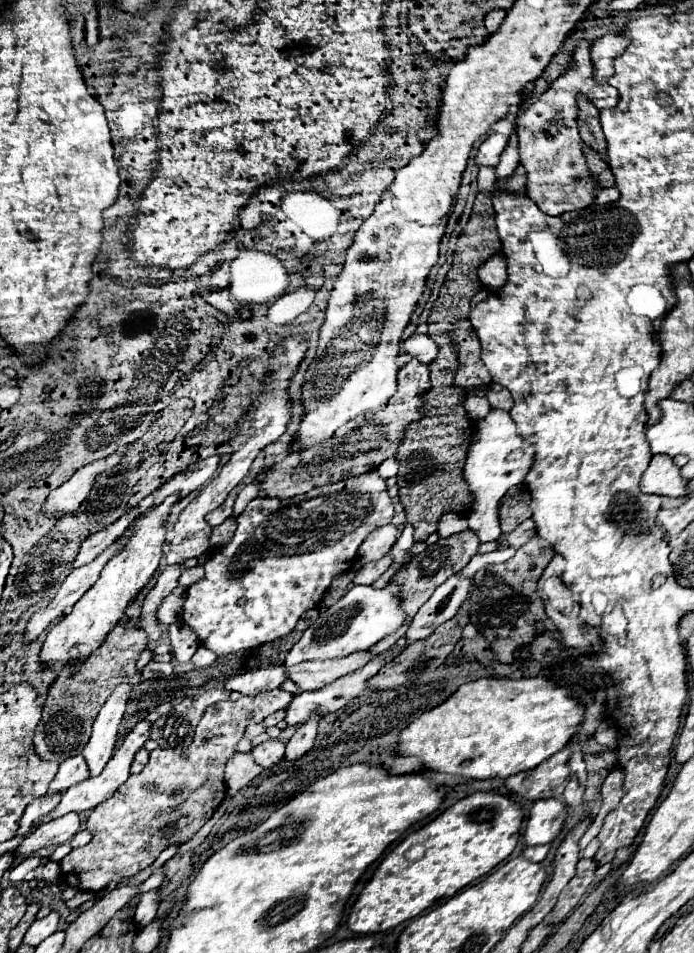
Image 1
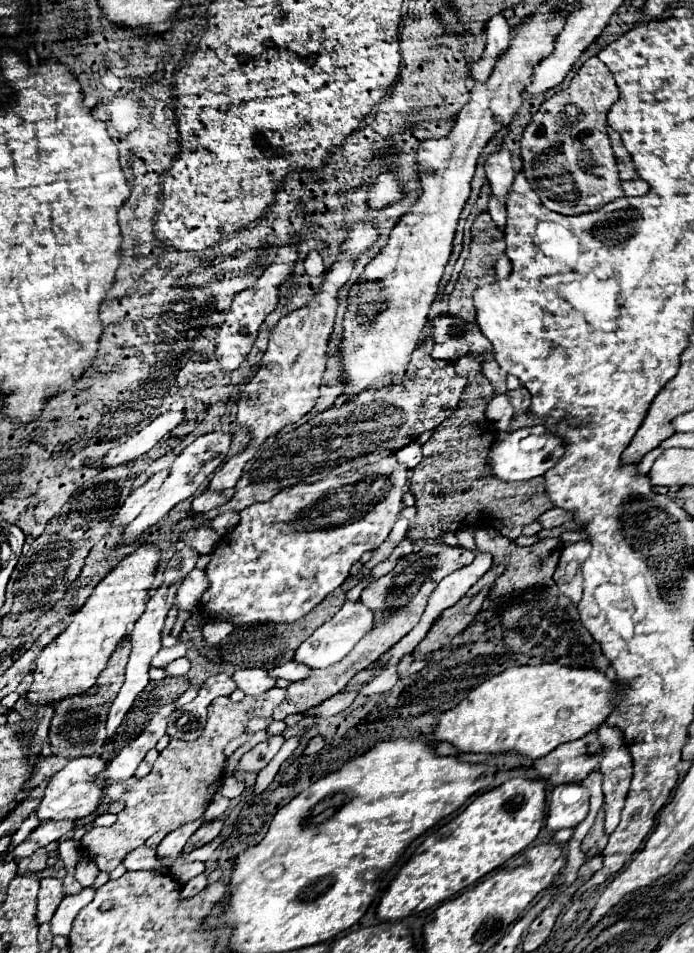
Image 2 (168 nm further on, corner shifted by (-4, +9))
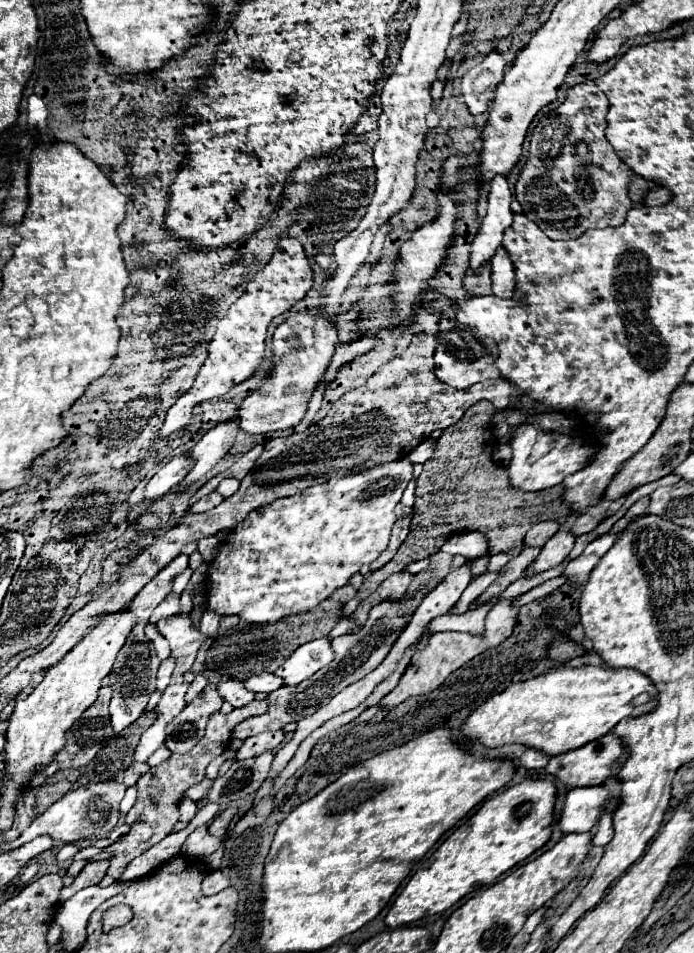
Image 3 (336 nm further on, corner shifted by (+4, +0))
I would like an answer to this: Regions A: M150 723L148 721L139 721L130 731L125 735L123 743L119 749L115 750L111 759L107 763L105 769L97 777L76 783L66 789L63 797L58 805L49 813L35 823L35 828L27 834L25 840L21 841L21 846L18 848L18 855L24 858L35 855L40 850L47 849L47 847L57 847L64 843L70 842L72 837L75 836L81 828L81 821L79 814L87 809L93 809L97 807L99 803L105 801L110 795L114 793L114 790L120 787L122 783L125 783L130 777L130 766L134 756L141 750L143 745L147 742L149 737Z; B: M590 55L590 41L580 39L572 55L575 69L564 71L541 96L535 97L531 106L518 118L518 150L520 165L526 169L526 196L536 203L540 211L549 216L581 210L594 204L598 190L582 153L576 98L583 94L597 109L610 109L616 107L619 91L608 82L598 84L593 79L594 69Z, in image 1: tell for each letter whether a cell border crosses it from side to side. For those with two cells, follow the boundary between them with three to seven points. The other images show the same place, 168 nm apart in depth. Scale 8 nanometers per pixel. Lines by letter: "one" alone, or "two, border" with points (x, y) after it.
A: two, border (77, 814), (73, 811), (67, 812), (35, 827)
B: one

